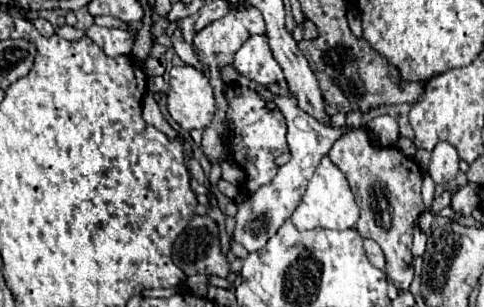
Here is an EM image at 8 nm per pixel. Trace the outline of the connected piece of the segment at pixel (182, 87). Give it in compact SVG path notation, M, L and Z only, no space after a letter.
M192 65L172 67L168 111L172 119L186 131L206 129L216 111L208 77Z

